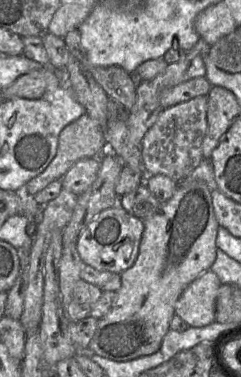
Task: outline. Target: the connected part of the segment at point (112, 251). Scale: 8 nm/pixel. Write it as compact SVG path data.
M119 205L102 211L82 230L76 240L76 249L82 262L99 271L121 274L136 261L144 225L143 220L129 214Z

